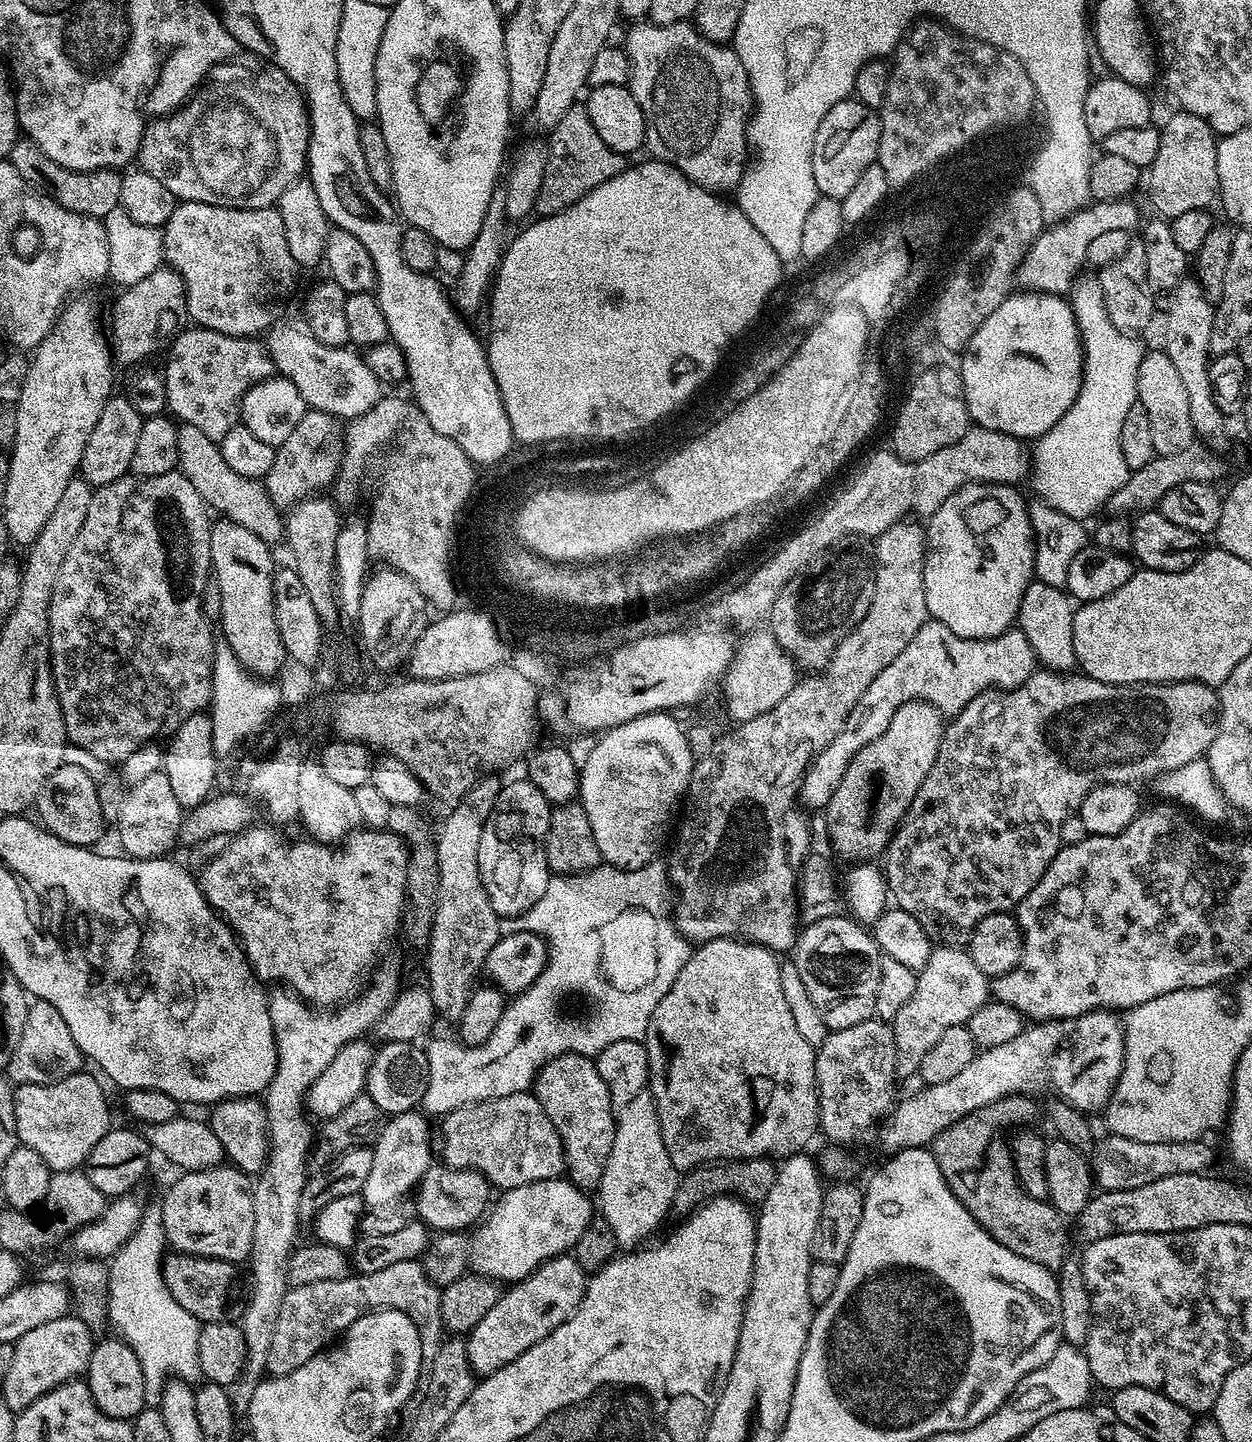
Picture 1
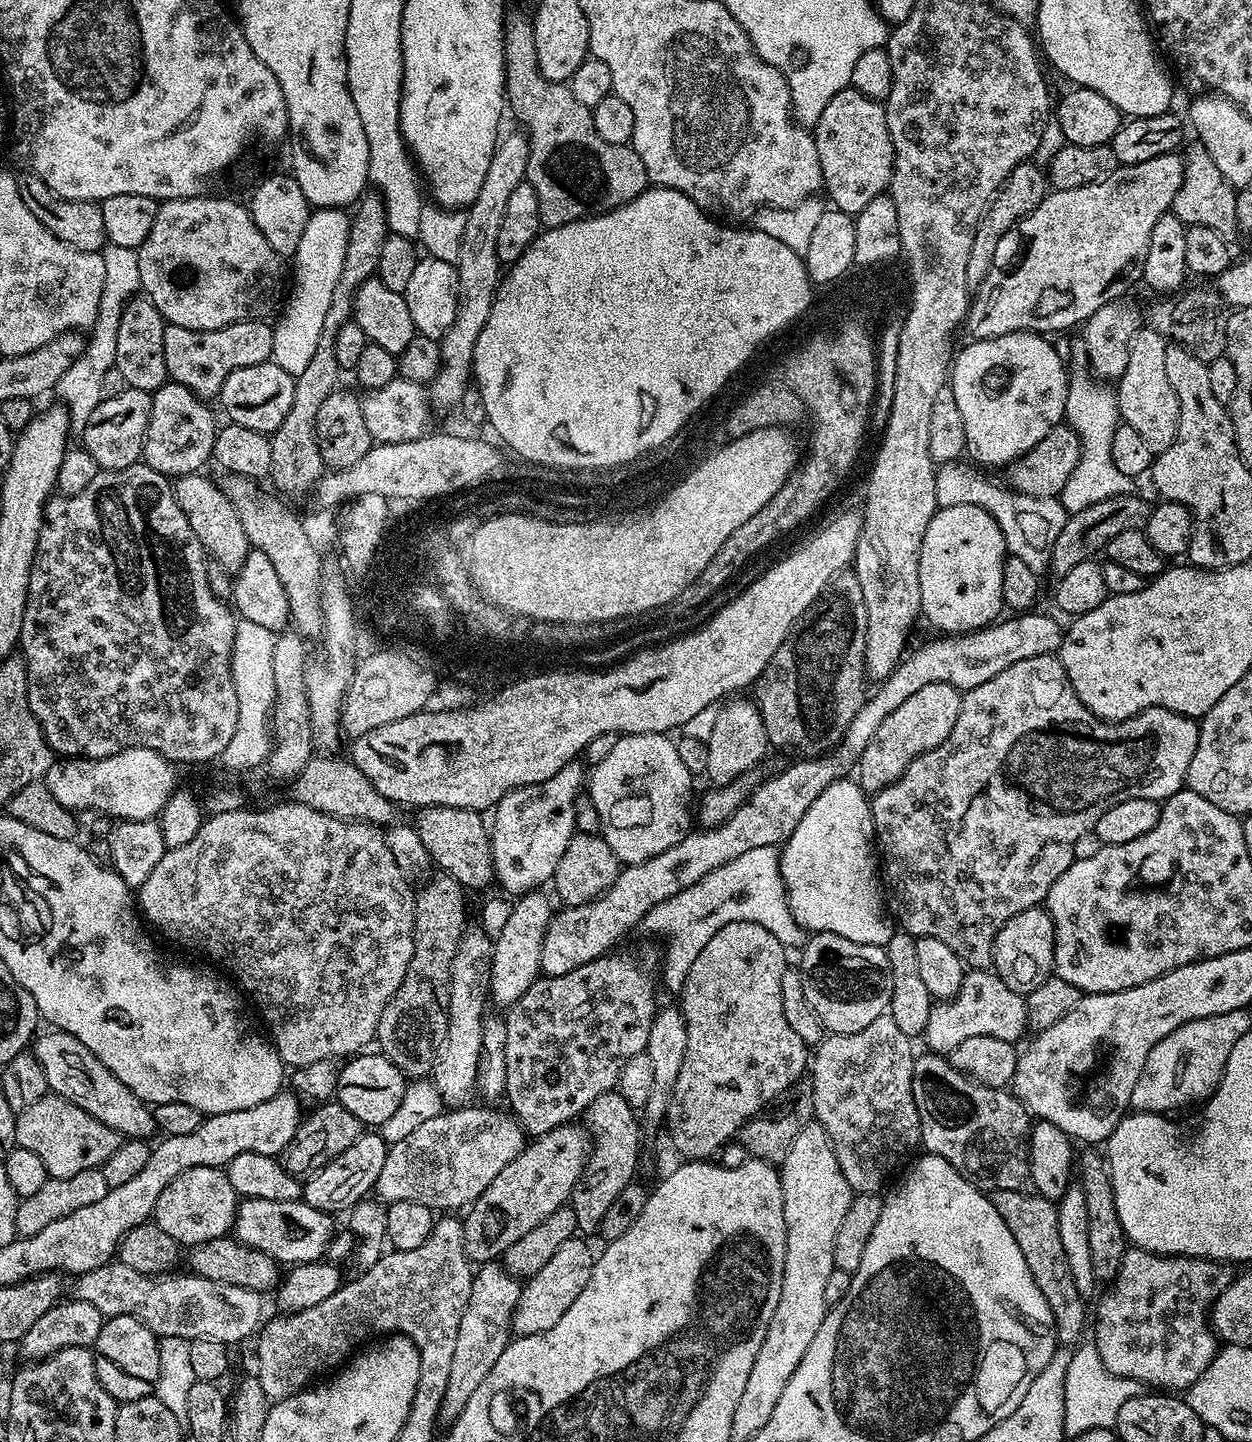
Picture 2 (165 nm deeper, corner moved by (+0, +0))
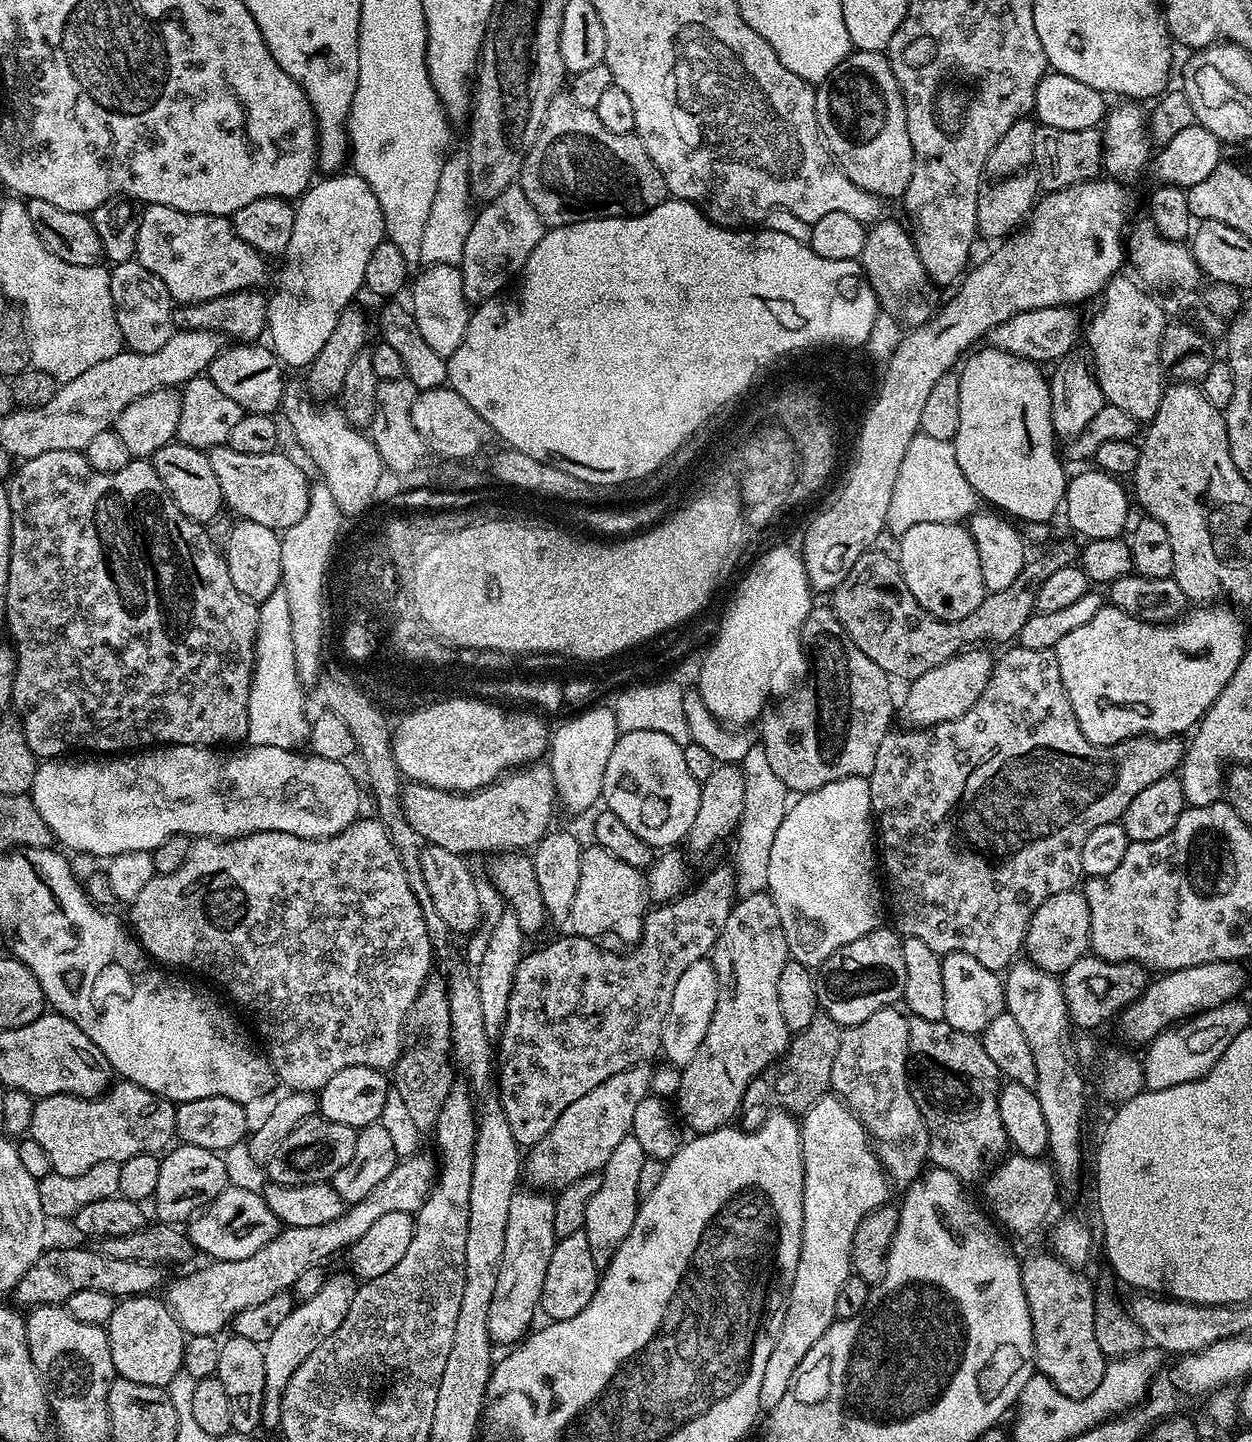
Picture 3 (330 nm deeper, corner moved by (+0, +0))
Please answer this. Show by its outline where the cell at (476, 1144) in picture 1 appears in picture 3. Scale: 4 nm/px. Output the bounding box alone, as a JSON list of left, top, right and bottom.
[162,1154,438,1337]

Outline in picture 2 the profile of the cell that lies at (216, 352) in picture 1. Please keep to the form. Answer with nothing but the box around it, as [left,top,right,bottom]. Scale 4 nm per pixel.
[164,320,273,398]

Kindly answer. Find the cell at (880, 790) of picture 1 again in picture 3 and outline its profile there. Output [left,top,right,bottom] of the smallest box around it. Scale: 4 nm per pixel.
[904,646,994,728]

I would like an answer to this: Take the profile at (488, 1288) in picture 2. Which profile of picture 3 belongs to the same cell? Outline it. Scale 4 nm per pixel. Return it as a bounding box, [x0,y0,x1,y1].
[488,1190,558,1346]

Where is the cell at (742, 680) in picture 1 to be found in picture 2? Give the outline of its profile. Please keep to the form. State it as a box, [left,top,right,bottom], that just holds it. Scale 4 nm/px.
[706,698,770,786]

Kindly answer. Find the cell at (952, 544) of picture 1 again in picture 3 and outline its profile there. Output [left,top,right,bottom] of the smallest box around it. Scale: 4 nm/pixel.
[898,520,986,620]

